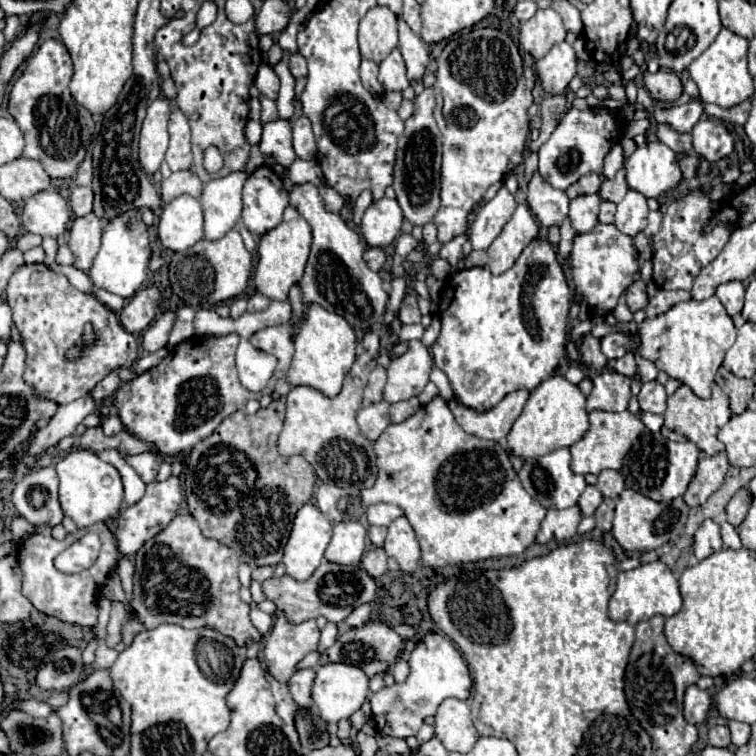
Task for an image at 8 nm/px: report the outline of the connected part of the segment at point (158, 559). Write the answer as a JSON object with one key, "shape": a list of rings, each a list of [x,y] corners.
{"shape":[[[176,515],[162,533],[146,541],[142,557],[144,561],[136,561],[132,609],[146,629],[162,623],[176,623],[186,629],[216,627],[238,645],[244,645],[248,637],[260,637],[250,623],[250,605],[240,601],[236,553],[214,539],[206,539],[192,515]]]}

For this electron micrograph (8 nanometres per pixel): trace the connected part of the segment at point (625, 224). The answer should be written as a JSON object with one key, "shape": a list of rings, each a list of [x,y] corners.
{"shape":[[[630,189],[616,207],[618,209],[616,209],[614,225],[622,233],[636,237],[640,231],[644,231],[646,219],[648,219],[648,205],[646,205],[646,197],[642,193]]]}

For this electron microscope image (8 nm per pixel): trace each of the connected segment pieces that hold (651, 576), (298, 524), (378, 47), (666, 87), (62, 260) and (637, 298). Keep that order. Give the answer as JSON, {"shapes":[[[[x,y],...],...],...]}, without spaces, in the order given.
{"shapes":[[[[652,561],[632,571],[618,573],[618,585],[614,595],[610,597],[608,617],[612,621],[626,621],[630,625],[636,625],[638,621],[650,619],[654,615],[672,617],[680,611],[680,607],[682,607],[682,597],[678,591],[678,579],[674,577],[674,573],[668,569],[666,563]]],[[[306,503],[296,515],[290,539],[284,547],[282,563],[286,565],[286,575],[290,575],[298,581],[304,581],[306,577],[310,577],[314,573],[314,569],[324,561],[324,551],[330,543],[330,537],[332,537],[332,523],[320,513],[320,509],[316,505]]],[[[372,7],[360,21],[358,45],[362,57],[382,63],[398,45],[396,15],[388,7]]],[[[642,71],[642,79],[644,79],[644,87],[648,89],[650,97],[656,101],[672,101],[676,97],[680,97],[682,93],[682,83],[680,77],[672,71]]],[[[66,241],[60,243],[60,249],[58,249],[58,255],[56,255],[56,261],[60,265],[74,265],[74,255],[70,253],[70,247]]],[[[634,281],[628,291],[626,291],[626,305],[630,307],[630,311],[638,311],[644,309],[648,303],[648,295],[646,295],[646,285],[642,281]]]]}

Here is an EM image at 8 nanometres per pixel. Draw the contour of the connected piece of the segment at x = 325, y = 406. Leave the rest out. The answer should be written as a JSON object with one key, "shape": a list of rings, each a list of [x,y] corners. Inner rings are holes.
{"shape":[[[368,329],[364,333],[362,345],[364,353],[356,359],[350,373],[344,379],[342,391],[330,399],[318,389],[304,385],[292,387],[286,395],[286,419],[280,433],[278,449],[282,455],[302,455],[312,463],[316,475],[324,483],[336,483],[344,489],[364,489],[374,485],[376,479],[376,455],[372,453],[372,443],[360,433],[356,423],[356,413],[362,407],[362,389],[368,381],[368,363],[377,356],[380,348],[380,337],[376,331]]]}

